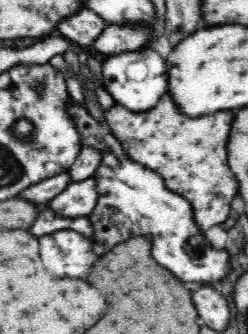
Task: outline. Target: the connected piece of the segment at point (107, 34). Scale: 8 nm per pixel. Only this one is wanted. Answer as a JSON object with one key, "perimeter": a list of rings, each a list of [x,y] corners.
{"perimeter":[[[107,25],[100,33],[100,37],[94,41],[94,49],[103,55],[114,55],[122,52],[150,48],[144,45],[144,41],[152,31],[152,27],[141,25]]]}

